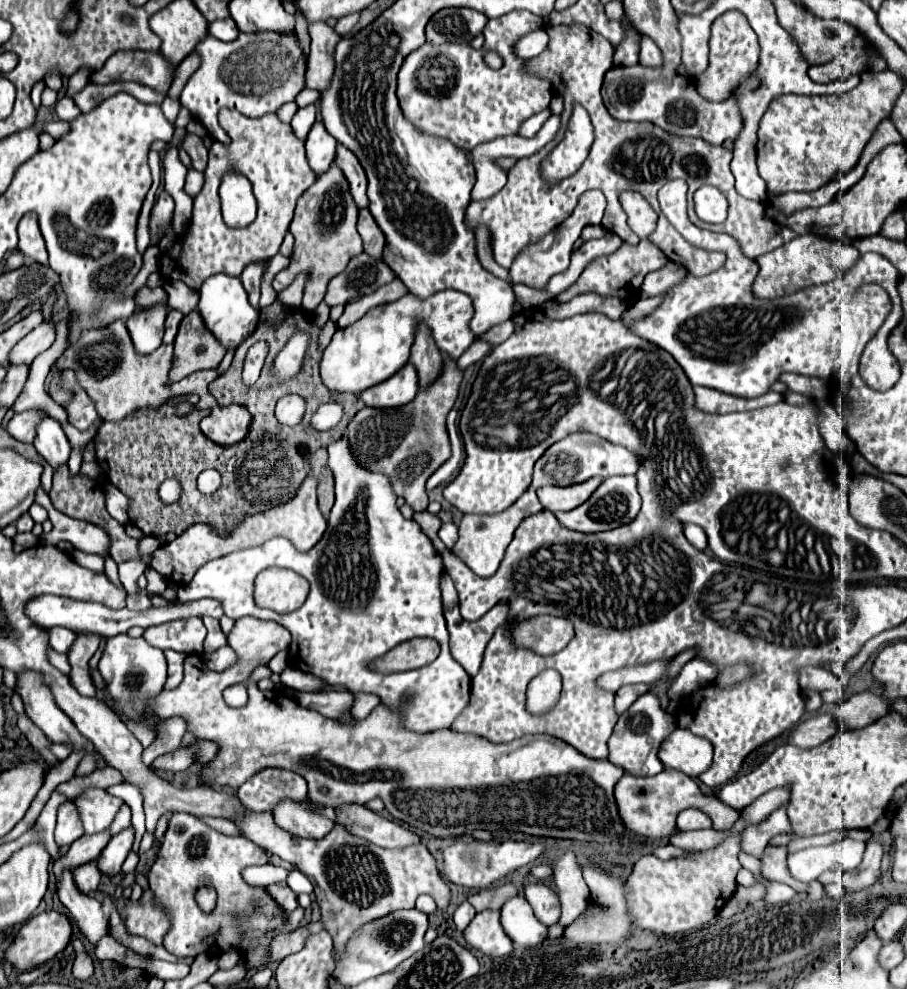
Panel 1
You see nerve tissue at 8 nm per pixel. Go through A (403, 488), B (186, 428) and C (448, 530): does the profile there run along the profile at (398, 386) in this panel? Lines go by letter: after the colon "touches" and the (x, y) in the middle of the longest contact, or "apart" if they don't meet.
A: touches (392, 407)
B: touches (361, 400)
C: apart

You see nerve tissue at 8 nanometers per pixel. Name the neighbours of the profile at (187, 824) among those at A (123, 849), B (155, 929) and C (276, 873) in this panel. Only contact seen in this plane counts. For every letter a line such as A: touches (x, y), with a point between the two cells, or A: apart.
A: apart
B: touches (162, 911)
C: touches (245, 881)

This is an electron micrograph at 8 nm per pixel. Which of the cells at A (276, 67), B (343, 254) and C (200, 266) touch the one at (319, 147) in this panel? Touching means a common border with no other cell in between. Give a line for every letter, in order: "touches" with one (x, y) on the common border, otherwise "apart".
A: apart
B: touches (327, 169)
C: touches (307, 160)

